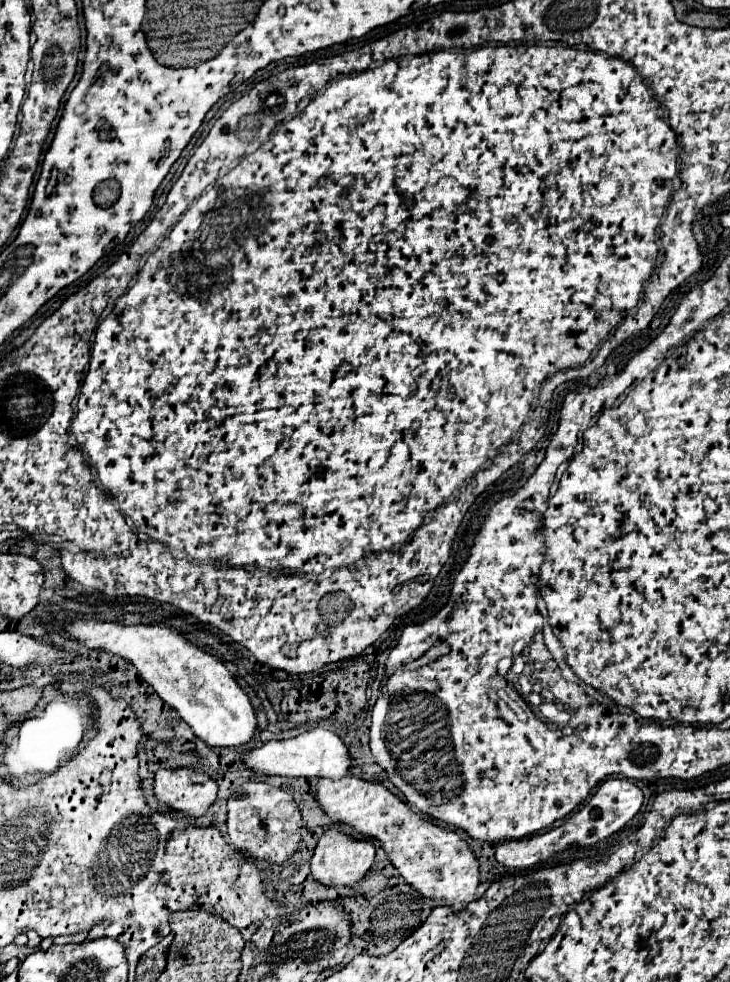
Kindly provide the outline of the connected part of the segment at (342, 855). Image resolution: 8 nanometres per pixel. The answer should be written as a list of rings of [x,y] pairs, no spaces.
[[[327,829],[313,853],[311,859],[311,873],[313,877],[323,885],[349,885],[353,887],[373,865],[375,859],[375,845],[365,839],[355,839],[345,831],[339,829]]]

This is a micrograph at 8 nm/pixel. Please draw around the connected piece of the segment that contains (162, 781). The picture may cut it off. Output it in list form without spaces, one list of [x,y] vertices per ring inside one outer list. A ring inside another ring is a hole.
[[[161,767],[155,775],[155,797],[179,813],[201,817],[217,797],[217,783],[191,767]]]

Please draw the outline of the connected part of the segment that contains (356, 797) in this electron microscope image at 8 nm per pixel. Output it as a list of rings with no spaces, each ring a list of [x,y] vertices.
[[[345,775],[343,779],[321,779],[315,799],[335,825],[355,827],[363,837],[379,841],[397,871],[423,897],[433,899],[437,905],[455,905],[455,909],[461,909],[475,899],[479,861],[467,841],[455,831],[443,829],[425,815],[413,811],[385,785],[353,775]]]

